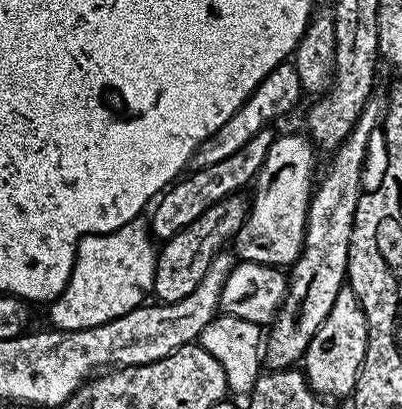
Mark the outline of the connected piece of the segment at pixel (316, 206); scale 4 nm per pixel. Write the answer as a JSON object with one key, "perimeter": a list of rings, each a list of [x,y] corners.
{"perimeter":[[[374,95],[369,98],[369,102],[363,107],[351,135],[347,135],[345,142],[332,150],[329,161],[329,170],[325,173],[325,178],[316,182],[313,195],[309,198],[309,214],[305,220],[305,238],[301,254],[297,260],[292,262],[287,273],[287,284],[285,287],[285,298],[277,309],[277,315],[273,318],[267,329],[267,336],[263,341],[263,361],[269,369],[288,369],[296,366],[302,360],[319,327],[323,327],[323,319],[327,319],[331,307],[335,304],[335,299],[339,291],[347,285],[347,255],[349,254],[349,244],[351,243],[351,231],[353,230],[353,220],[355,219],[355,207],[359,203],[363,192],[361,186],[361,176],[365,173],[365,156],[369,153],[369,140],[373,137],[373,132],[378,132],[385,115],[386,98]]]}

